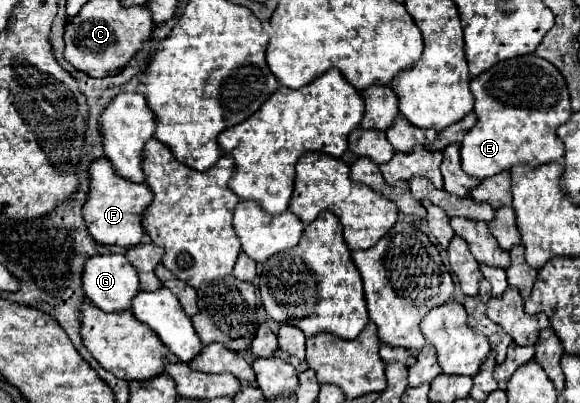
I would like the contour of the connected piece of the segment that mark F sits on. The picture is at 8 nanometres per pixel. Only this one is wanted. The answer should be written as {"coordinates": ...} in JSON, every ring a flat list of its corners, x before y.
{"coordinates":[[96,158,90,168,90,192,84,202,84,222,90,236,104,246,136,246,142,242,144,228,140,226,142,212,152,202,152,192,146,184,132,184,120,178,106,158]]}

